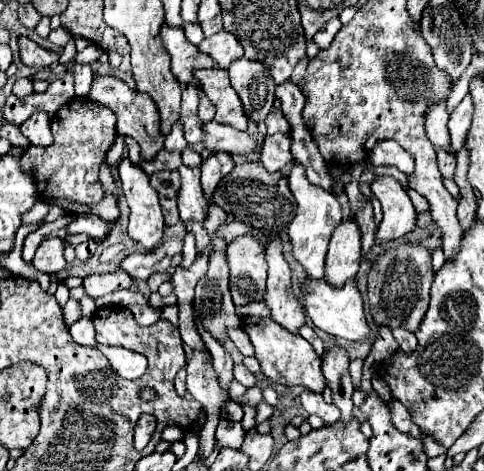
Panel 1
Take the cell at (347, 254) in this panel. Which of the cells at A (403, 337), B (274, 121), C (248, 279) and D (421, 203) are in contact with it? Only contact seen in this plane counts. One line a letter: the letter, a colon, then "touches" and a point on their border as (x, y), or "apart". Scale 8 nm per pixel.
A: apart
B: apart
C: apart
D: apart

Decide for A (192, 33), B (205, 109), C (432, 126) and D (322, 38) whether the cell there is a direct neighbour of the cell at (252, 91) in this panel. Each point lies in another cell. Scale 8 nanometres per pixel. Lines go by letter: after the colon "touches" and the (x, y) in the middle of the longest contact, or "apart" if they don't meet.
A: apart
B: apart
C: apart
D: apart

